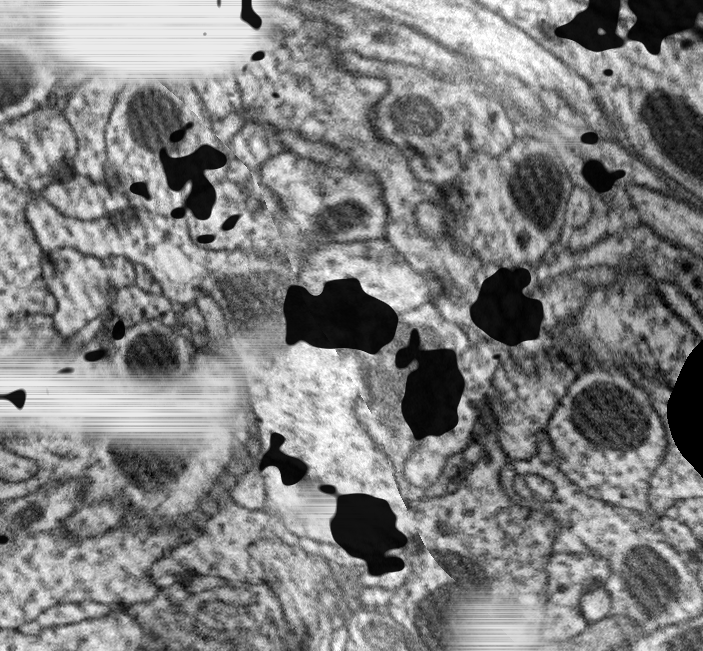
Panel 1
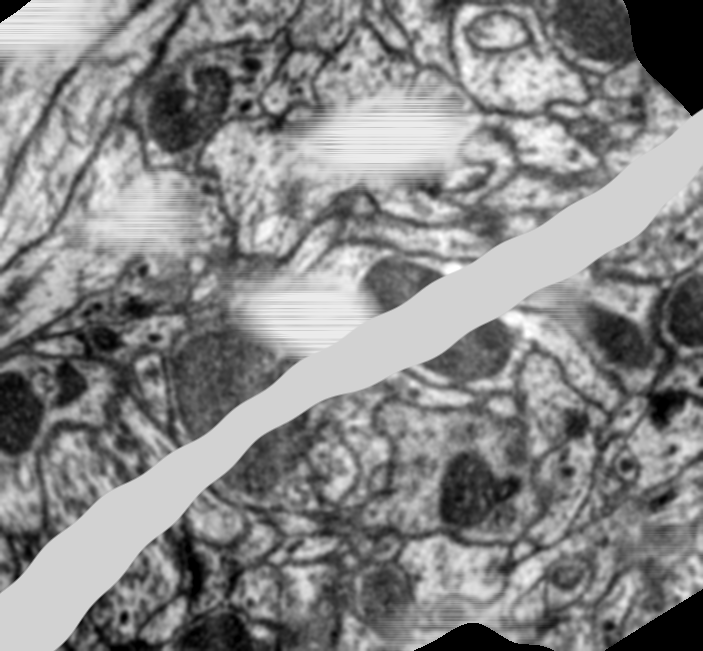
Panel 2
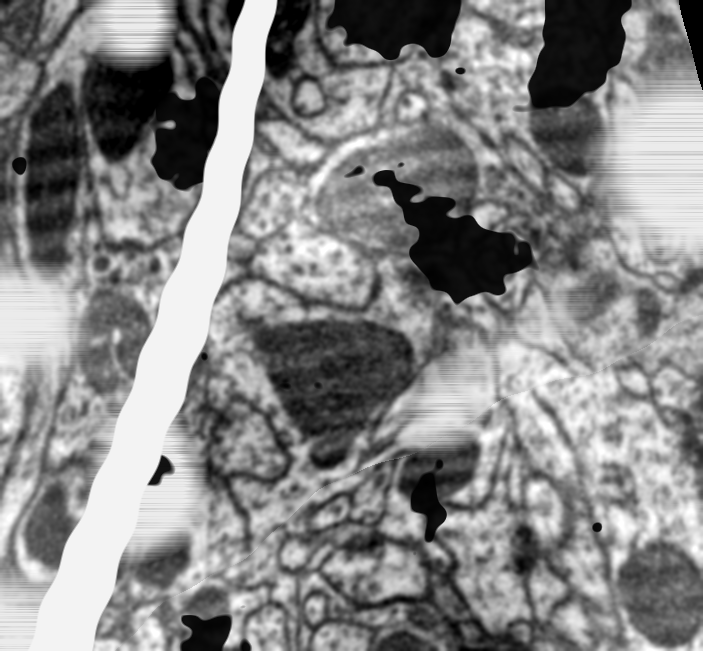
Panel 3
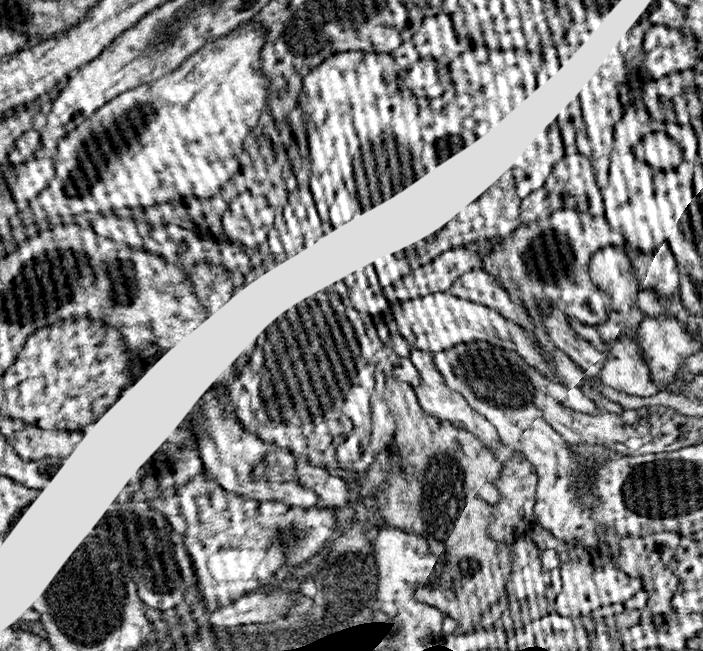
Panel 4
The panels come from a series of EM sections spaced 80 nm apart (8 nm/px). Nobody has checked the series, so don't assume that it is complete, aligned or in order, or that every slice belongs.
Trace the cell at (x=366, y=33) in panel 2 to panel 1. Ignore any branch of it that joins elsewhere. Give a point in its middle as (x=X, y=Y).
(x=294, y=374)

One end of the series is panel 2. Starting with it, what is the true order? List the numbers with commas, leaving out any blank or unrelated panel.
2, 4, 3, 1

